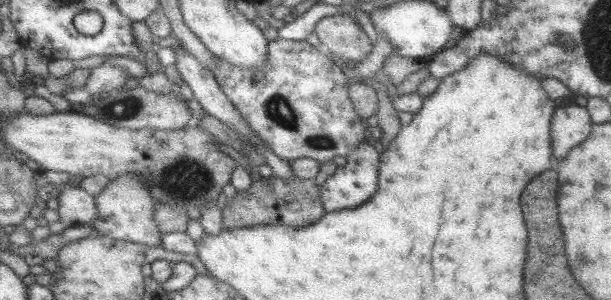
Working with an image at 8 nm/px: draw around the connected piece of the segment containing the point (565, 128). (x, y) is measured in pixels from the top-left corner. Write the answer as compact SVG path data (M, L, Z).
M573 104L556 108L550 126L552 156L563 158L571 146L583 142L591 130L591 122L585 107Z

